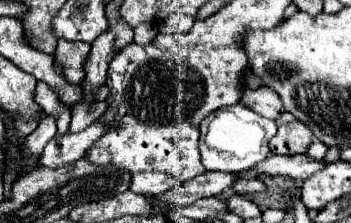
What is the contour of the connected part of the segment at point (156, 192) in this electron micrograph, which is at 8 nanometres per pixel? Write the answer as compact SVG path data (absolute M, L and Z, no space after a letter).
M141 172L141 174L133 174L129 190L135 194L145 194L145 196L161 196L175 186L179 186L179 180L171 178L169 174Z

